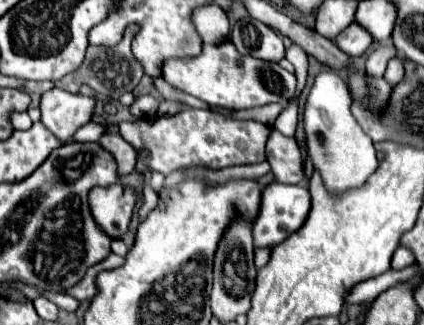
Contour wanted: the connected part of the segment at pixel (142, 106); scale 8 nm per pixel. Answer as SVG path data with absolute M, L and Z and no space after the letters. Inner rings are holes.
M143 95L135 100L135 103L131 105L131 113L137 115L137 117L143 117L143 115L154 115L159 108L159 101L150 96Z

